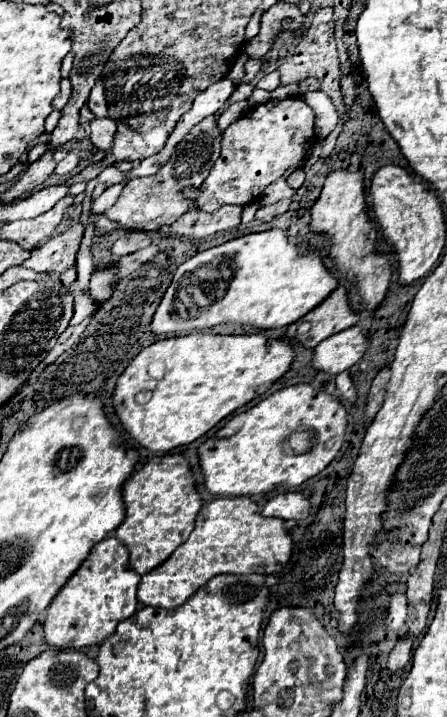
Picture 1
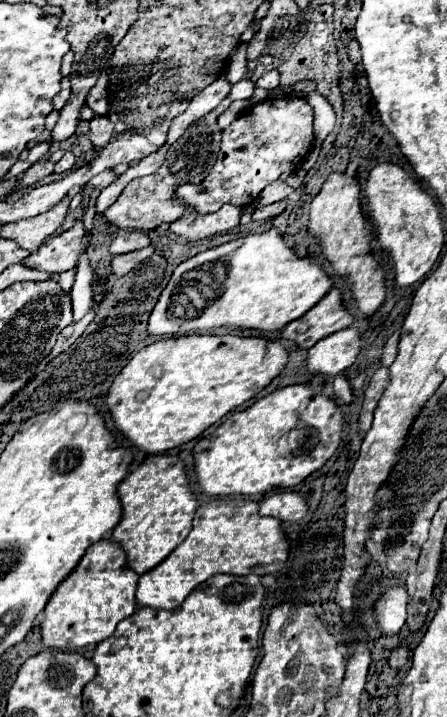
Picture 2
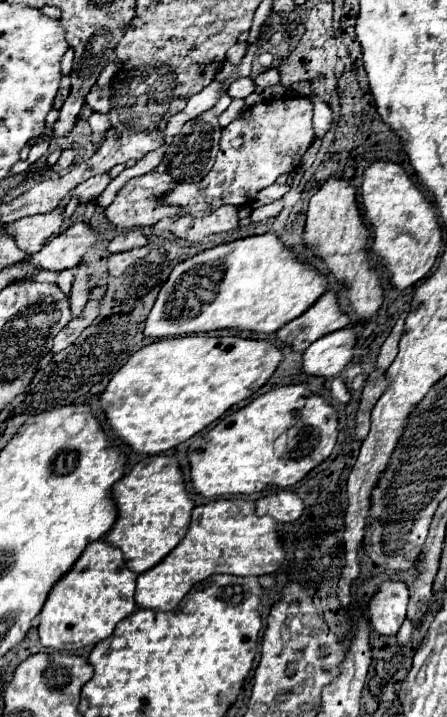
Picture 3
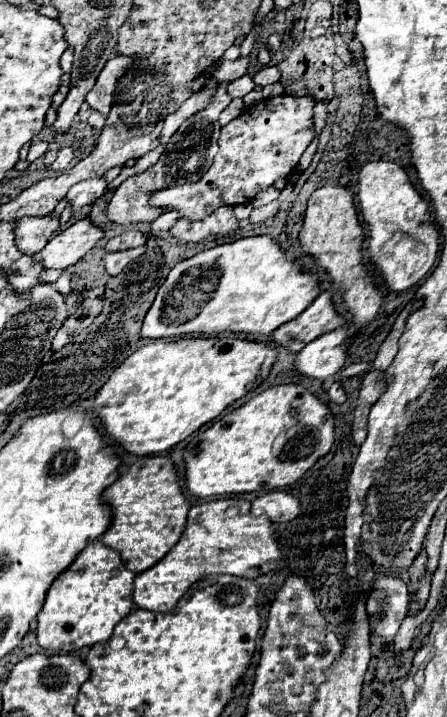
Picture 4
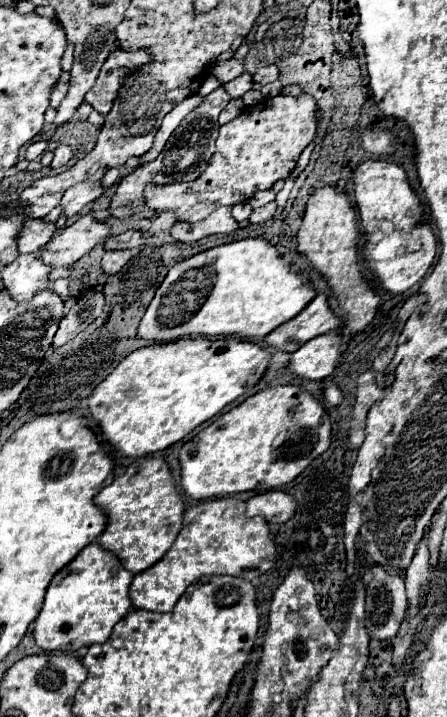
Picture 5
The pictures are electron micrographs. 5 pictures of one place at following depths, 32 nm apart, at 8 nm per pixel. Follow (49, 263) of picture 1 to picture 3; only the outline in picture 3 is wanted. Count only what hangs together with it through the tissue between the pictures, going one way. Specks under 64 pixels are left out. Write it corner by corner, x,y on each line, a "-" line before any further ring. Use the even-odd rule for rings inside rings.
76,222
66,232
54,236
40,252
30,256
30,262
42,270
66,270
76,266
82,256
98,242
98,232
86,224

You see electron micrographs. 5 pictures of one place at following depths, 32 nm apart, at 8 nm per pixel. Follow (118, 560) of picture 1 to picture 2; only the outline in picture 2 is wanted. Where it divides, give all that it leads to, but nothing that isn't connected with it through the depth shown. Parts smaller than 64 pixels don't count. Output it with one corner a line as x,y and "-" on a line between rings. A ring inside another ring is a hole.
106,538
94,542
50,596
44,608
44,620
40,622
42,644
52,650
76,652
78,648
110,638
116,624
136,610
136,582
138,574
126,566
124,550
116,542

